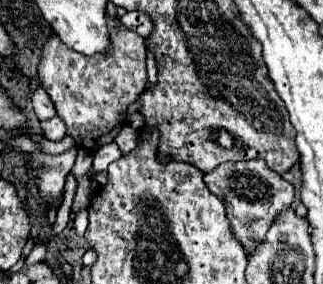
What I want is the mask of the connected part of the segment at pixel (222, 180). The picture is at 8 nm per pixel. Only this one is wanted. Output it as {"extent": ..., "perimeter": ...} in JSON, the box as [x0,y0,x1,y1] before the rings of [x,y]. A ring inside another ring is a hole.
{"extent":[204,159,294,255],"perimeter":[[[260,159],[218,165],[216,169],[208,171],[204,175],[204,183],[224,203],[232,231],[234,231],[236,239],[242,243],[246,255],[250,255],[250,251],[254,251],[256,243],[260,243],[260,239],[264,239],[268,227],[272,225],[276,211],[288,209],[294,199],[292,183],[282,179],[276,171],[268,169],[266,163]]]}

